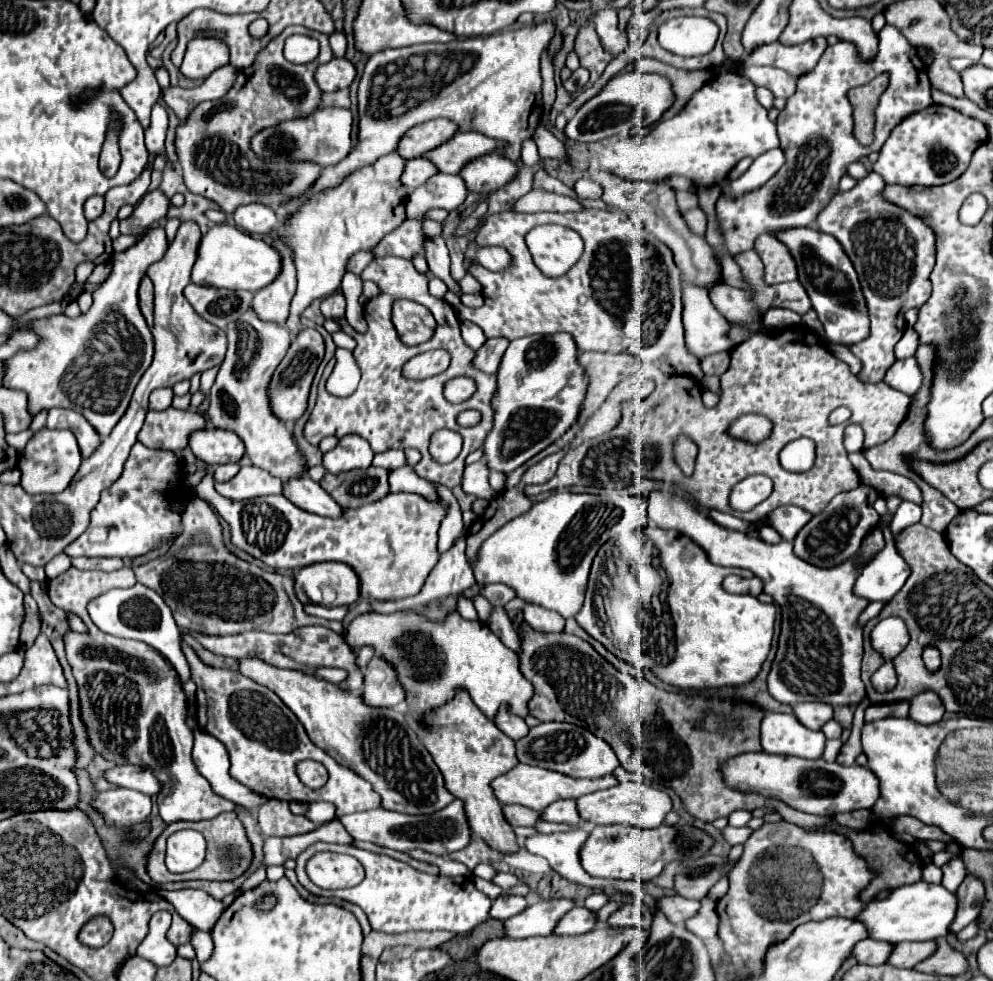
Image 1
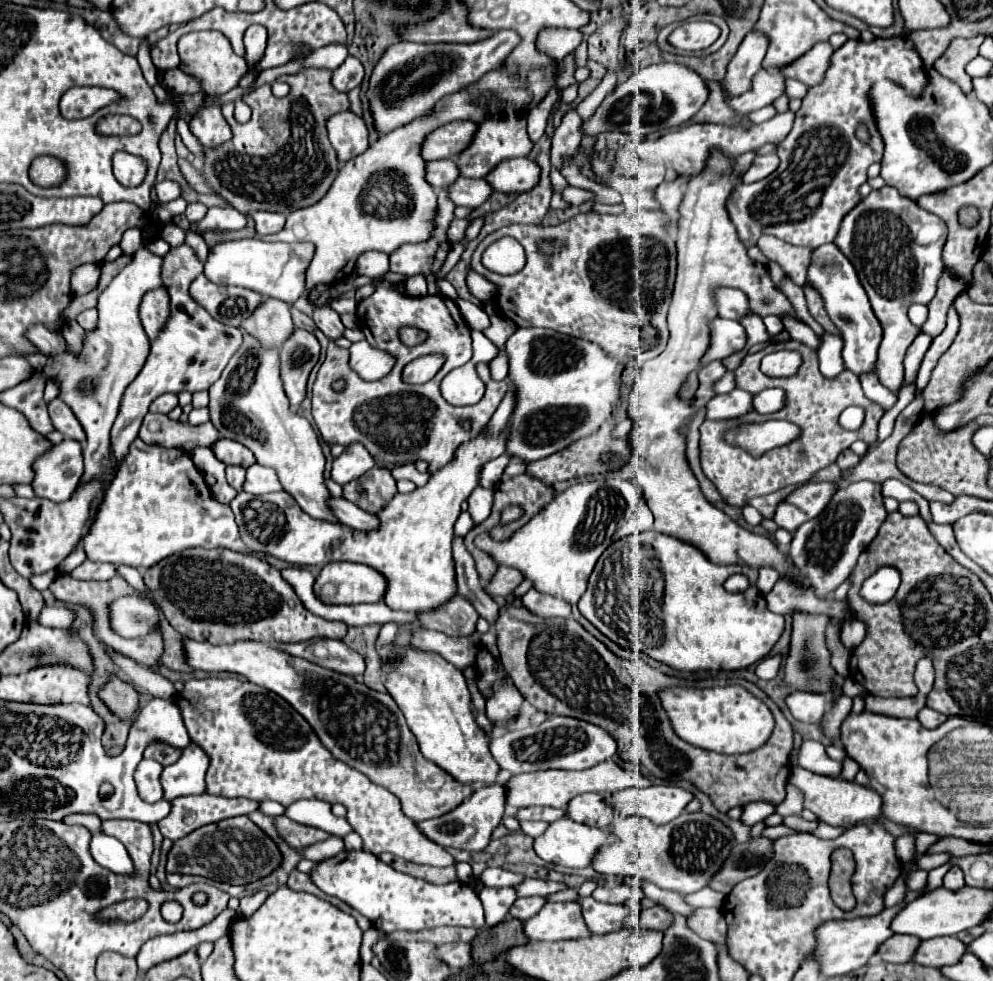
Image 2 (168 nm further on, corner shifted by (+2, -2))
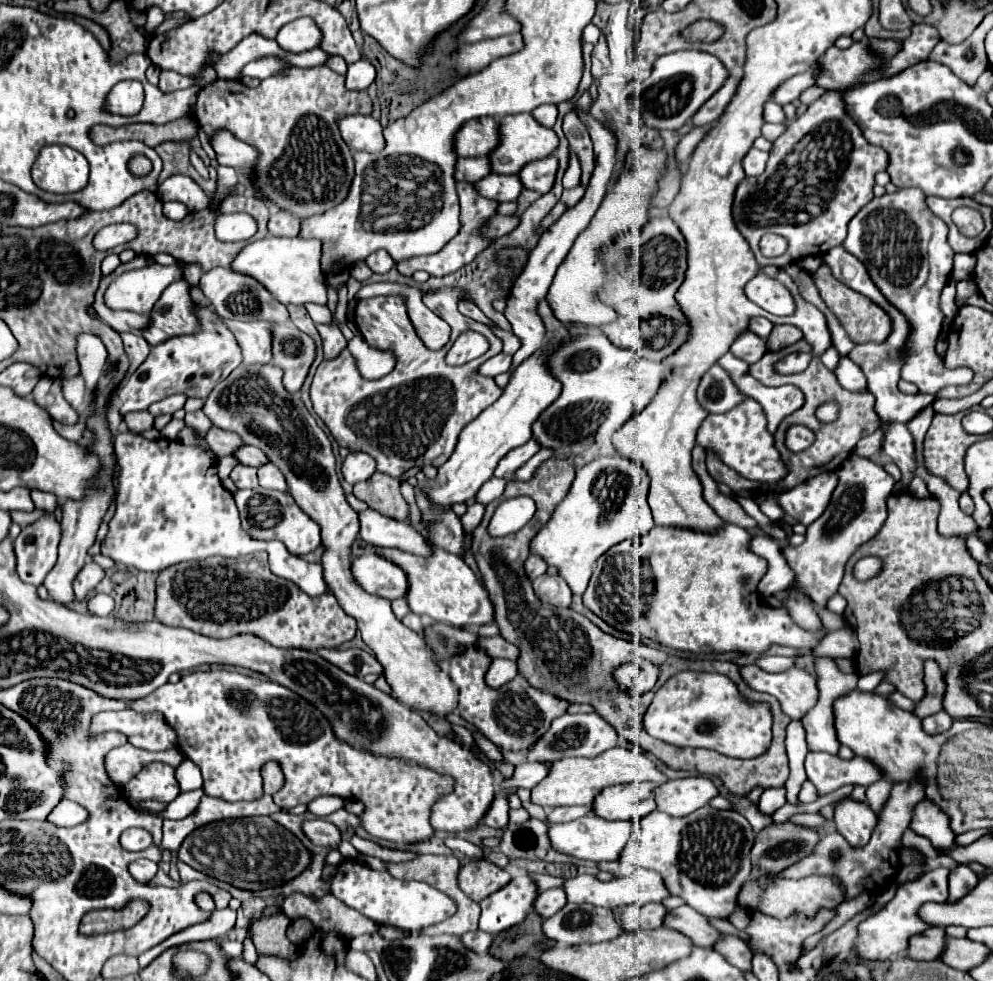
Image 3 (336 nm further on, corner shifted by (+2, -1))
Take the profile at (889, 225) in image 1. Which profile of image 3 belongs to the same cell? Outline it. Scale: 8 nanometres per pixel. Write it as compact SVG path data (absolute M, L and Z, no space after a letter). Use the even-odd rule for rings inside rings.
M898 189L892 195L886 193L884 197L874 197L850 221L848 237L844 241L844 247L866 265L870 277L882 289L886 299L908 317L912 333L906 345L908 357L902 367L902 379L916 383L922 393L930 395L936 395L948 385L966 385L972 381L970 369L946 369L934 351L944 319L940 293L952 273L954 257L946 235L948 225L928 209L926 195L920 189Z

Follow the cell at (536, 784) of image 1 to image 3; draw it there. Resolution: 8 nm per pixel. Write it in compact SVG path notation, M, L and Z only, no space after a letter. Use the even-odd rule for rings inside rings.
M614 747L598 757L566 757L552 763L550 775L546 781L540 781L532 789L532 803L542 807L562 807L562 805L592 805L592 799L610 785L632 783L632 781L654 781L664 783L666 775L662 775L652 759L648 759L640 749L624 749Z

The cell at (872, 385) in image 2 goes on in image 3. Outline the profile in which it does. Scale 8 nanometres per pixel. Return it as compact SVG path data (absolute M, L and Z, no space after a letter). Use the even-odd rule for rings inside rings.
M890 423L884 427L884 453L900 467L902 471L900 483L908 487L910 481L914 479L916 449L914 449L914 437L906 429L906 425Z

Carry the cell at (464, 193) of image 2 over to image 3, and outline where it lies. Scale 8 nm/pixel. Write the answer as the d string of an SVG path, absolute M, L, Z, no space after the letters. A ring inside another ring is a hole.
M490 173L482 181L476 183L480 195L496 201L516 201L524 189L518 175L496 175Z

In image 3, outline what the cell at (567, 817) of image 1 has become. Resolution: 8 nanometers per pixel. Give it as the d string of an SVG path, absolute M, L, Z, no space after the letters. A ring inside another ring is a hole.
M624 783L614 785L602 791L600 797L594 799L594 813L606 819L628 819L636 821L646 817L656 809L654 801L654 783Z

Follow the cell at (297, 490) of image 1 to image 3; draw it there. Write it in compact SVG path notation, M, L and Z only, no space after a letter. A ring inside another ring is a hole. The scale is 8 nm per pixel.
M366 509L358 515L360 537L366 543L382 549L400 549L420 557L430 557L434 553L434 547L428 543L428 539L406 521L394 521L374 509Z

